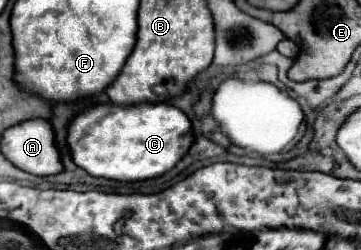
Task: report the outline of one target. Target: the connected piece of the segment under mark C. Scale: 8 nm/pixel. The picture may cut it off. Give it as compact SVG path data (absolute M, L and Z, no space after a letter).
M102 104L88 108L68 126L68 146L76 166L90 176L118 182L140 182L170 172L194 144L188 116L172 104L140 104L138 108L116 108Z

